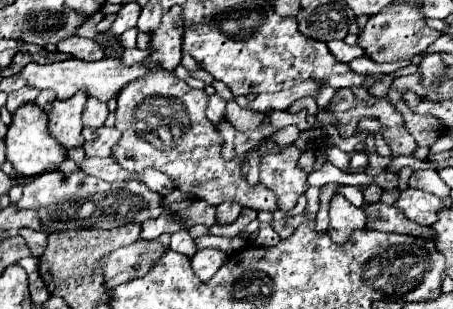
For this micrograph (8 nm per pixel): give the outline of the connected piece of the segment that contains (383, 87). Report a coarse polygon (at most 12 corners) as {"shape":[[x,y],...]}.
{"shape":[[391,75],[383,77],[369,89],[375,97],[385,97],[393,85]]}

